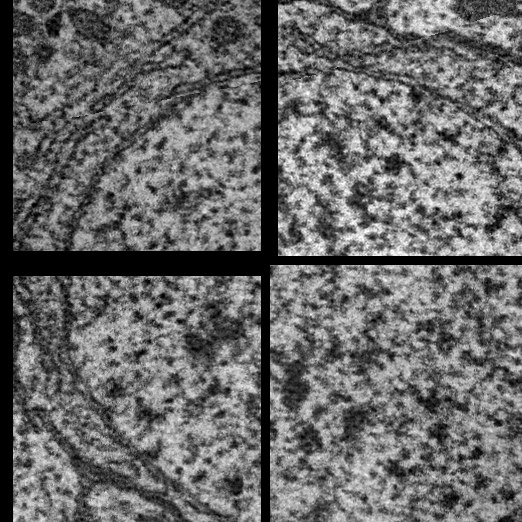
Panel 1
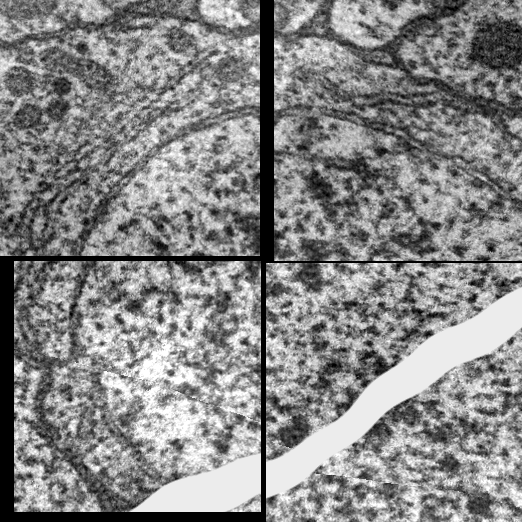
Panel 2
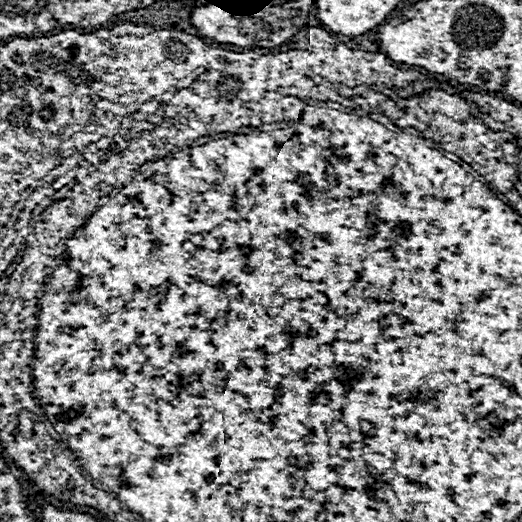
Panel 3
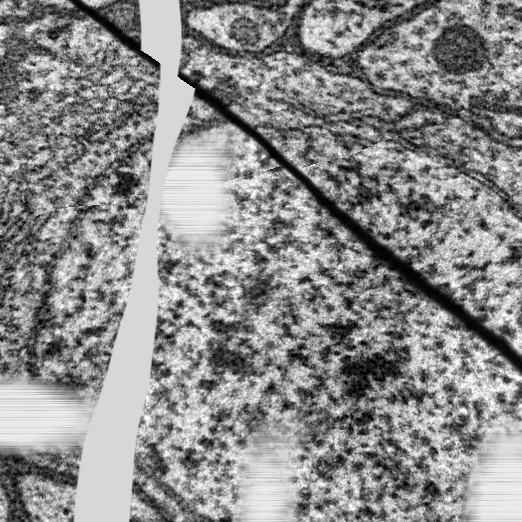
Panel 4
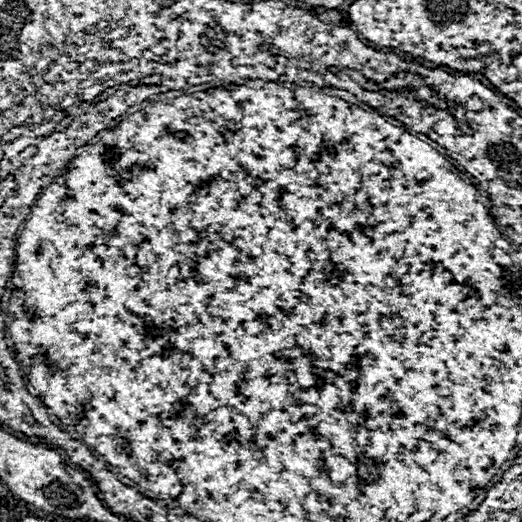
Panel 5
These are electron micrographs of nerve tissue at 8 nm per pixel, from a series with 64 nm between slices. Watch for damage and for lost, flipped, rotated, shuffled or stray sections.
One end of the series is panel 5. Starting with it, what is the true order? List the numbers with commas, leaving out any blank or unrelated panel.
5, 4, 3, 2, 1

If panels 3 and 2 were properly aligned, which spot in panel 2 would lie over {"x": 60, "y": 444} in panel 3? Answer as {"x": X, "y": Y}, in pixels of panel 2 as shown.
{"x": 121, "y": 440}

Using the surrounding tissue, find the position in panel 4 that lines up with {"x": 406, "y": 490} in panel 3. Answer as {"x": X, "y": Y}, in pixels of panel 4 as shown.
{"x": 437, "y": 489}

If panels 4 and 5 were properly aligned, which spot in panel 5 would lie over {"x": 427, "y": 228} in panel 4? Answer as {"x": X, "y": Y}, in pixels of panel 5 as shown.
{"x": 378, "y": 188}

